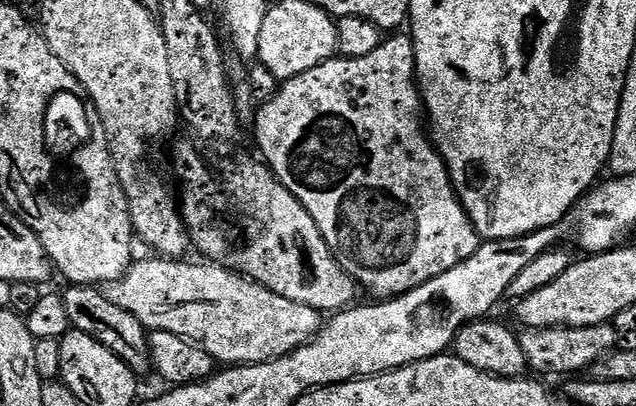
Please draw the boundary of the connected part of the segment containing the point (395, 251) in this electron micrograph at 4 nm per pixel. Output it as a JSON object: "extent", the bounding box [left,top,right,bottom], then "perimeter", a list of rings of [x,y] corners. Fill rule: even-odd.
{"extent":[257,32,479,300],"perimeter":[[[397,32],[386,37],[371,56],[358,58],[342,58],[334,56],[320,66],[311,68],[311,72],[303,72],[303,76],[295,76],[278,89],[277,95],[260,107],[257,114],[257,146],[261,149],[264,165],[272,170],[273,175],[307,208],[311,220],[319,228],[325,238],[329,251],[337,260],[337,265],[348,272],[349,277],[357,283],[362,291],[370,290],[377,300],[397,298],[400,294],[419,288],[419,284],[427,284],[427,280],[435,280],[435,276],[443,276],[443,272],[451,272],[455,264],[463,264],[479,245],[479,235],[462,209],[461,203],[453,192],[449,173],[441,161],[440,155],[431,145],[426,131],[423,129],[423,103],[419,87],[415,81],[413,64],[413,39],[408,33]]]}

